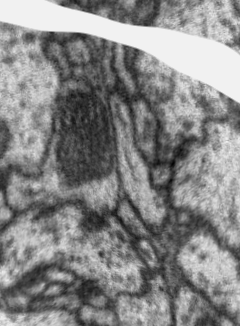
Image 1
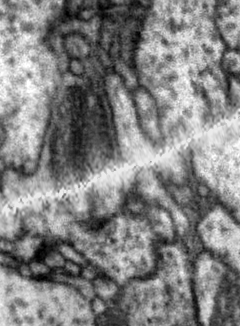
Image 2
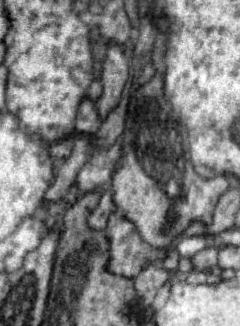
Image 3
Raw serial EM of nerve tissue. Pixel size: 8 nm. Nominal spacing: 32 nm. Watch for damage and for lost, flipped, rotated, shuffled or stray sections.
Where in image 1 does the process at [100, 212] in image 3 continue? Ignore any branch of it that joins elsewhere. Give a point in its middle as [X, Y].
[148, 255]

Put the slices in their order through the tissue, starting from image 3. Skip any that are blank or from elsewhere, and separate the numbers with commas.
3, 2, 1

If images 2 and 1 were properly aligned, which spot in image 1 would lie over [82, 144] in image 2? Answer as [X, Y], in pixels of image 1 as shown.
[85, 153]

